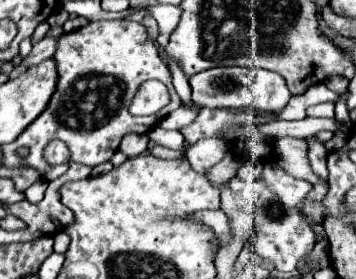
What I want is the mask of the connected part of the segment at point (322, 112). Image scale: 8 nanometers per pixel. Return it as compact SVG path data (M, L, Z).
M317 104L317 106L311 106L307 110L307 116L315 116L315 118L331 118L333 116L333 104Z

